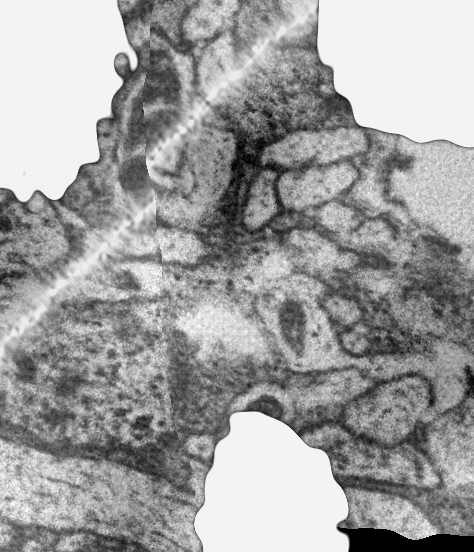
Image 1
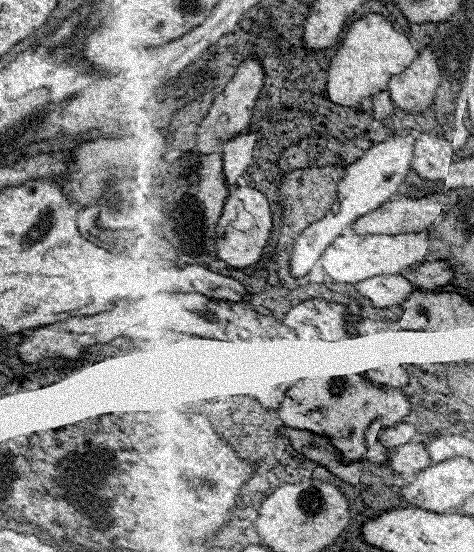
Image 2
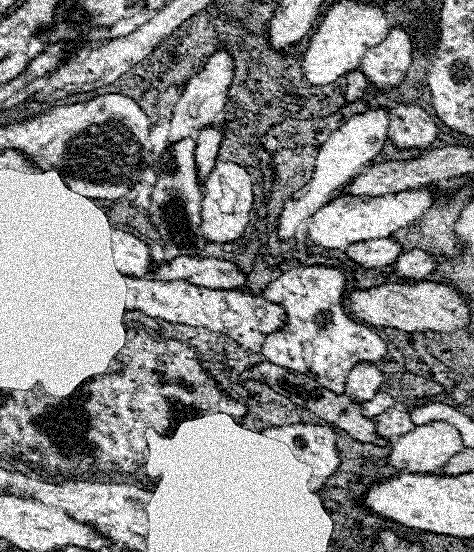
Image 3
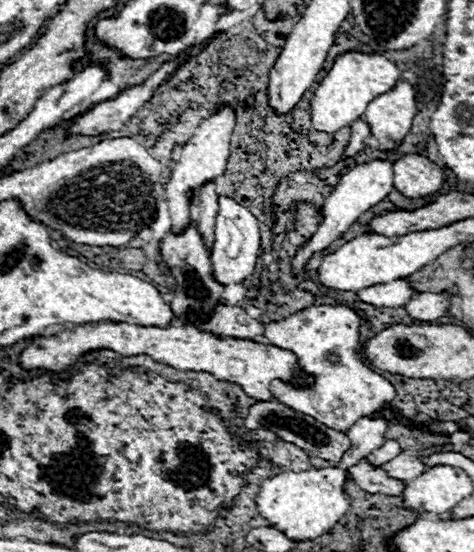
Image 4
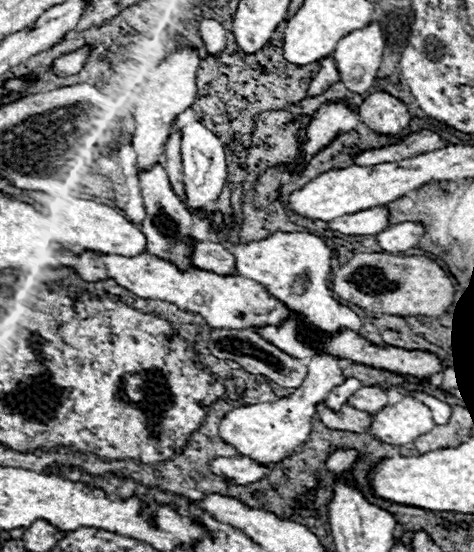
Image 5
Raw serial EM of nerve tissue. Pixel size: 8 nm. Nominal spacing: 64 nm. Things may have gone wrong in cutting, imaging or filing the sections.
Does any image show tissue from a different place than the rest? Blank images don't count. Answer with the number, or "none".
none

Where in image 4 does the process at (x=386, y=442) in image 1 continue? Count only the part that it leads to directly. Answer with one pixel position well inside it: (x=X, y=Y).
(x=440, y=490)

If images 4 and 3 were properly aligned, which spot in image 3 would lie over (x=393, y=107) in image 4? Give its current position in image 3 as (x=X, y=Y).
(x=387, y=63)

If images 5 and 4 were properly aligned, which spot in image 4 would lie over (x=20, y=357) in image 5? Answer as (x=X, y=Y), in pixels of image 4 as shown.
(x=60, y=433)

